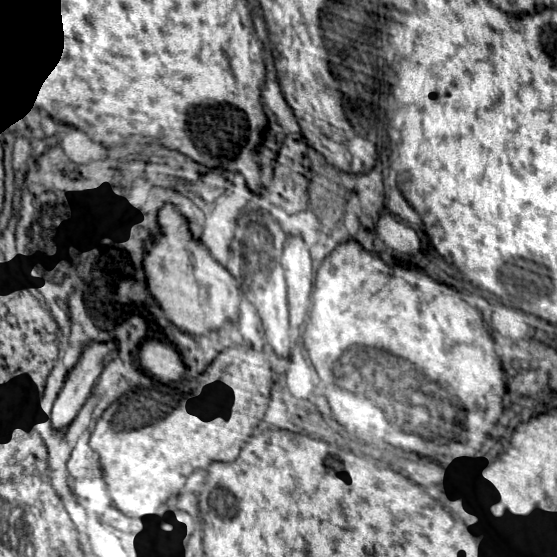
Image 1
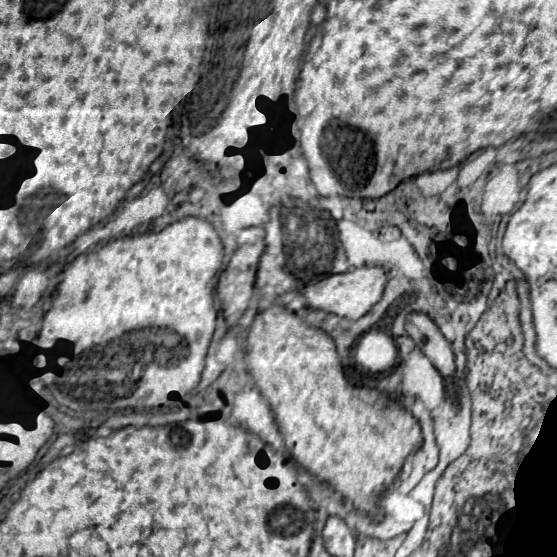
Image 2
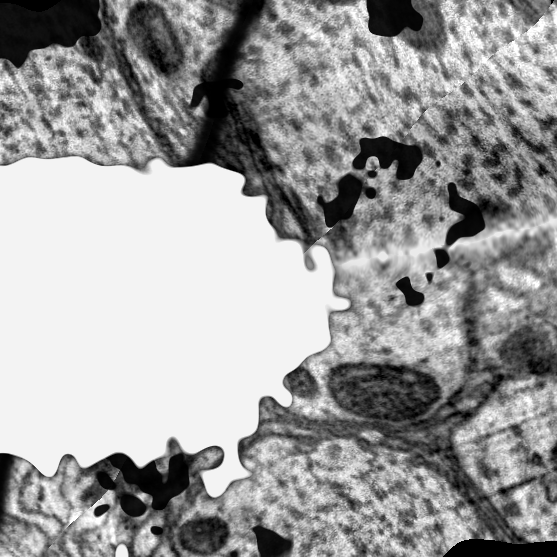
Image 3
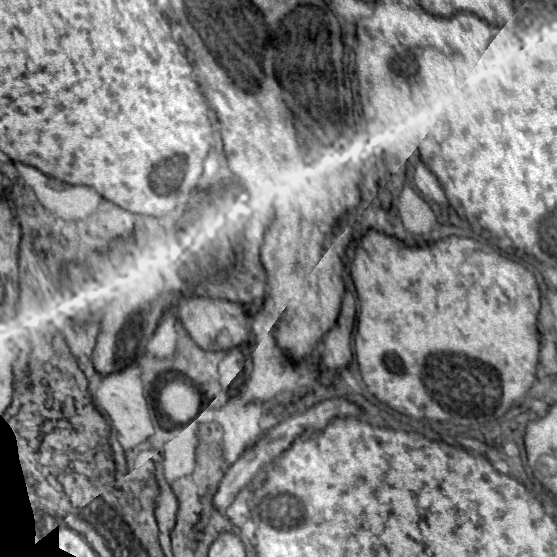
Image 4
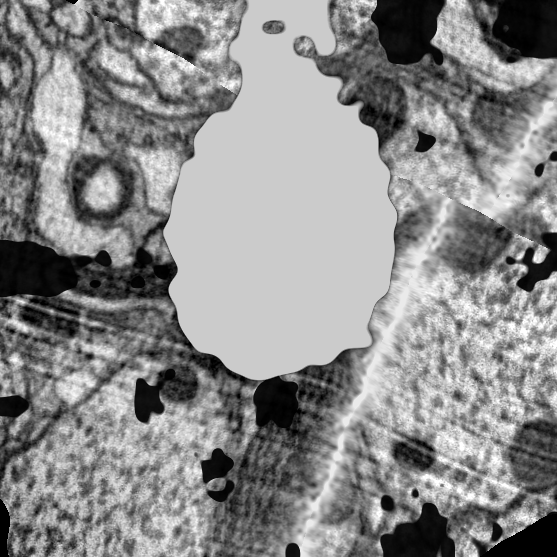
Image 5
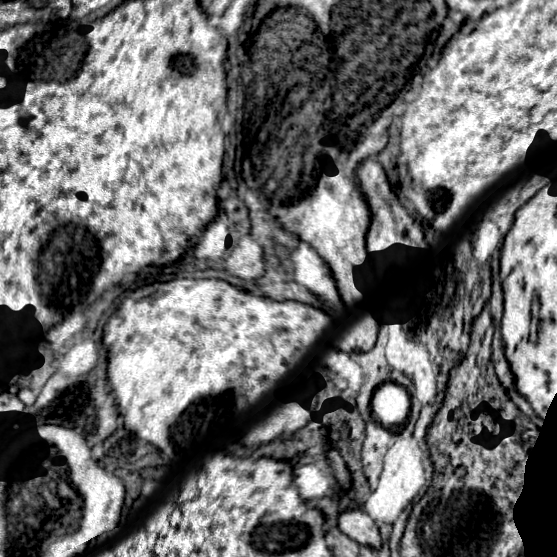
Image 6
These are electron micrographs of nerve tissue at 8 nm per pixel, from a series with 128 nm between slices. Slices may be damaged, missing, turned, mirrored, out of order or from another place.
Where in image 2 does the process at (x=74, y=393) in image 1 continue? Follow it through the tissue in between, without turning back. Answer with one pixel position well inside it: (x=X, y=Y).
(x=419, y=326)

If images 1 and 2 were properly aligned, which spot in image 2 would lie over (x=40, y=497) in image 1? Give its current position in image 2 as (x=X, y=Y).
(x=456, y=512)

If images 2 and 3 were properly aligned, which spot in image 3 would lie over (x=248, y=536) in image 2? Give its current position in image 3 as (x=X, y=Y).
(x=236, y=539)

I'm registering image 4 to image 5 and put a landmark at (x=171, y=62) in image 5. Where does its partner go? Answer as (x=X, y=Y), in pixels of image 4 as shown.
(x=313, y=473)

